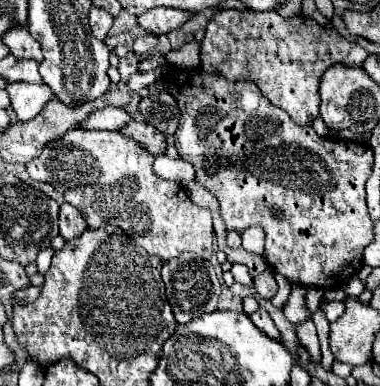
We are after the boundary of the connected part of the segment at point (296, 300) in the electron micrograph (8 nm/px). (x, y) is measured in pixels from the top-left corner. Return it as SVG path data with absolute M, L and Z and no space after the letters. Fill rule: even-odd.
M291 282L291 296L287 300L287 306L283 308L285 316L289 322L293 322L295 326L299 326L301 322L305 322L307 318L313 318L313 312L309 312L307 304L305 304L305 286L295 286Z

